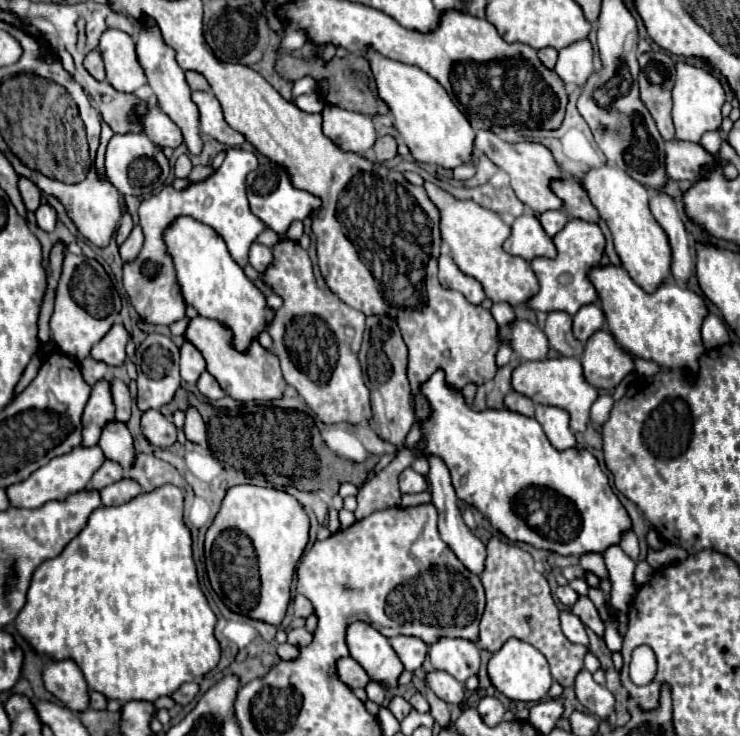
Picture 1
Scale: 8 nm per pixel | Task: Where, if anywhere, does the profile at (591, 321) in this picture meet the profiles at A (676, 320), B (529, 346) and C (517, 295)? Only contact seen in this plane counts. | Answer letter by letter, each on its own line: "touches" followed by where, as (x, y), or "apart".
A: touches (603, 314)
B: apart
C: apart

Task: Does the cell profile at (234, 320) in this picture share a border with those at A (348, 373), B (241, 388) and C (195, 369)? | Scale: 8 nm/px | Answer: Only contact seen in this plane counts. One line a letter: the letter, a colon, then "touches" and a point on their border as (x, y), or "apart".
A: touches (272, 320)
B: touches (231, 334)
C: apart

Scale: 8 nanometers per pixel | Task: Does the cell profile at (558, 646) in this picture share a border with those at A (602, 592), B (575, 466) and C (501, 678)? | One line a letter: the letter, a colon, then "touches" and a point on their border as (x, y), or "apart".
A: apart
B: touches (516, 542)
C: touches (535, 648)

